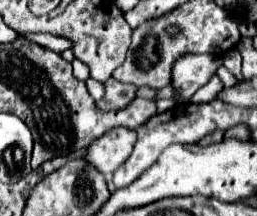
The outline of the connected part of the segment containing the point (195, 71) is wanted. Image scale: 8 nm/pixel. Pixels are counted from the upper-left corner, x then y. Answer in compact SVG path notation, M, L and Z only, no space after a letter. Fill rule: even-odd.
M187 54L185 58L179 58L177 66L173 66L173 86L177 88L177 96L189 102L221 64L223 58L217 54Z

